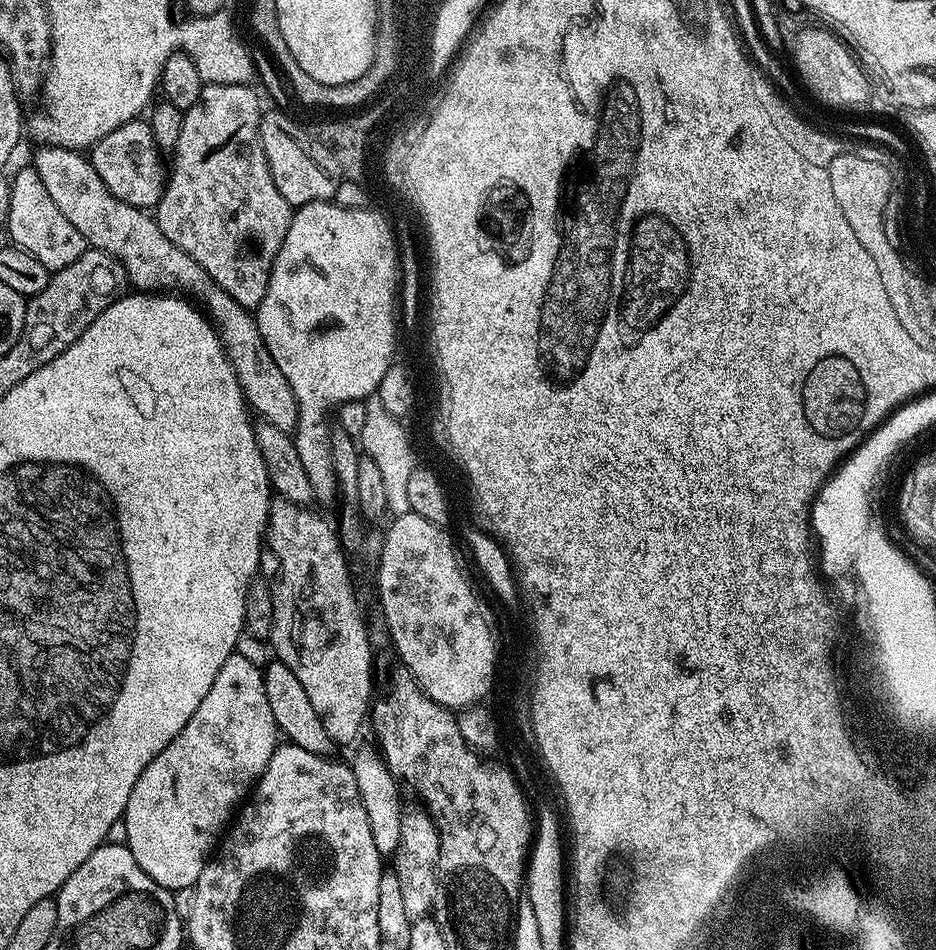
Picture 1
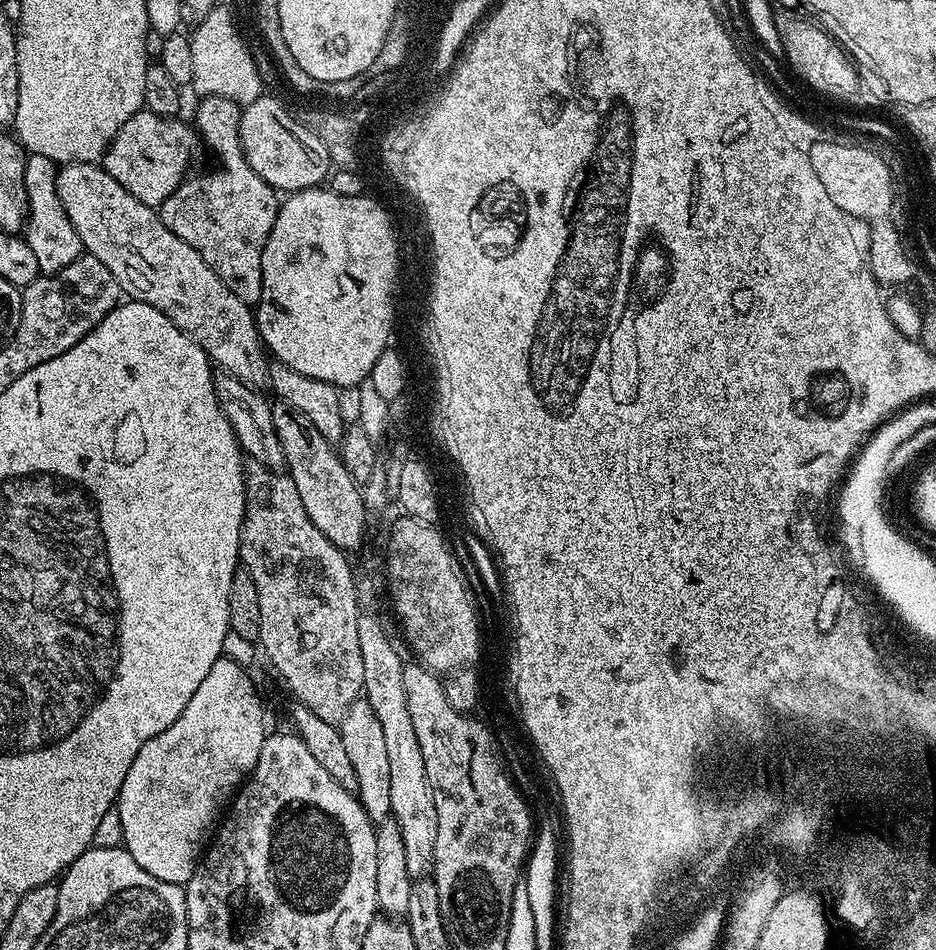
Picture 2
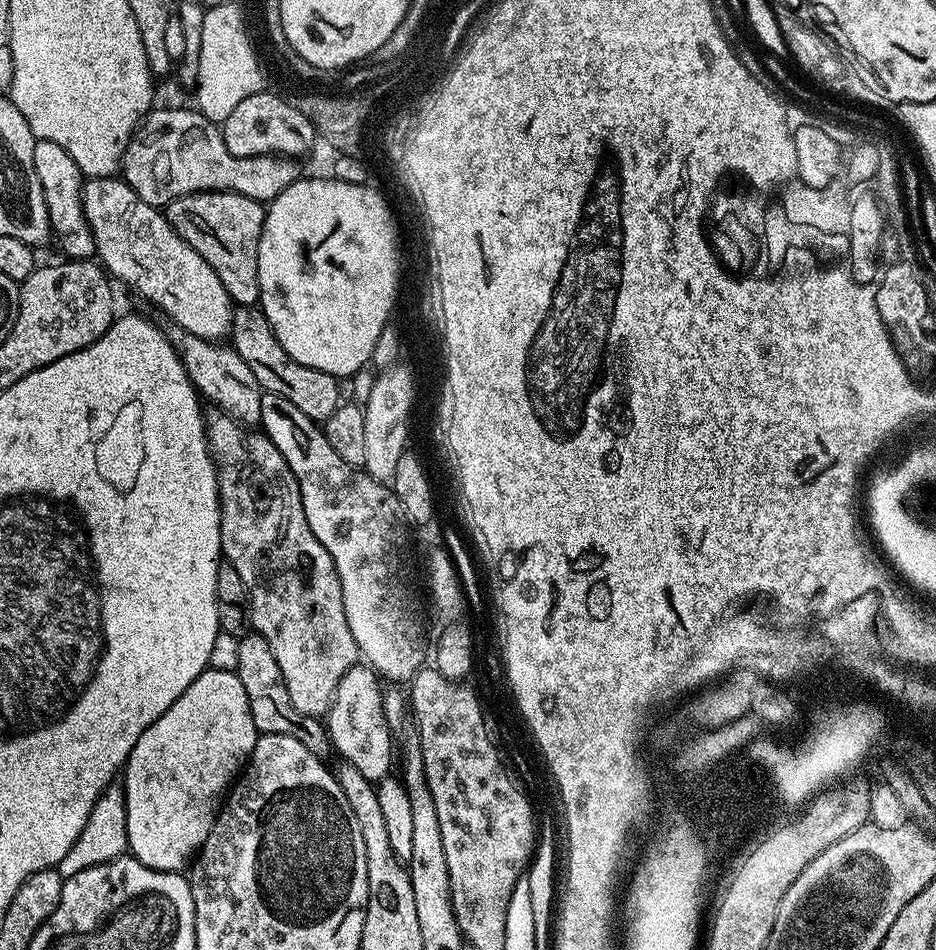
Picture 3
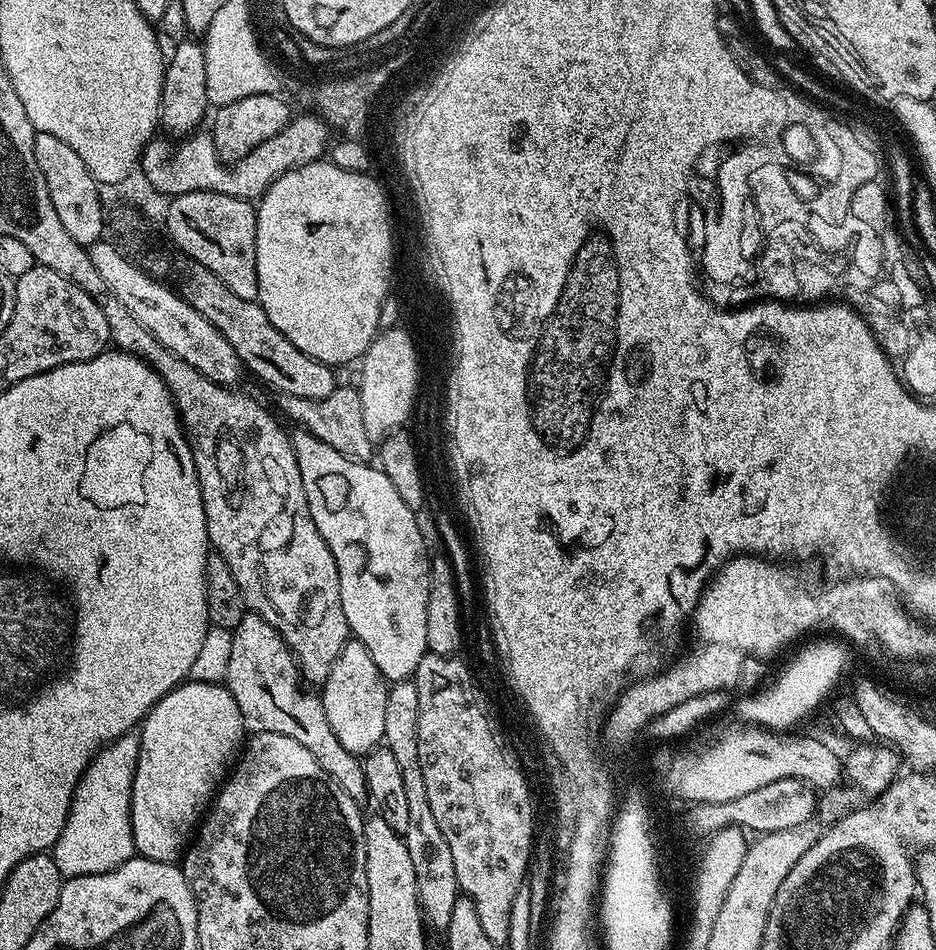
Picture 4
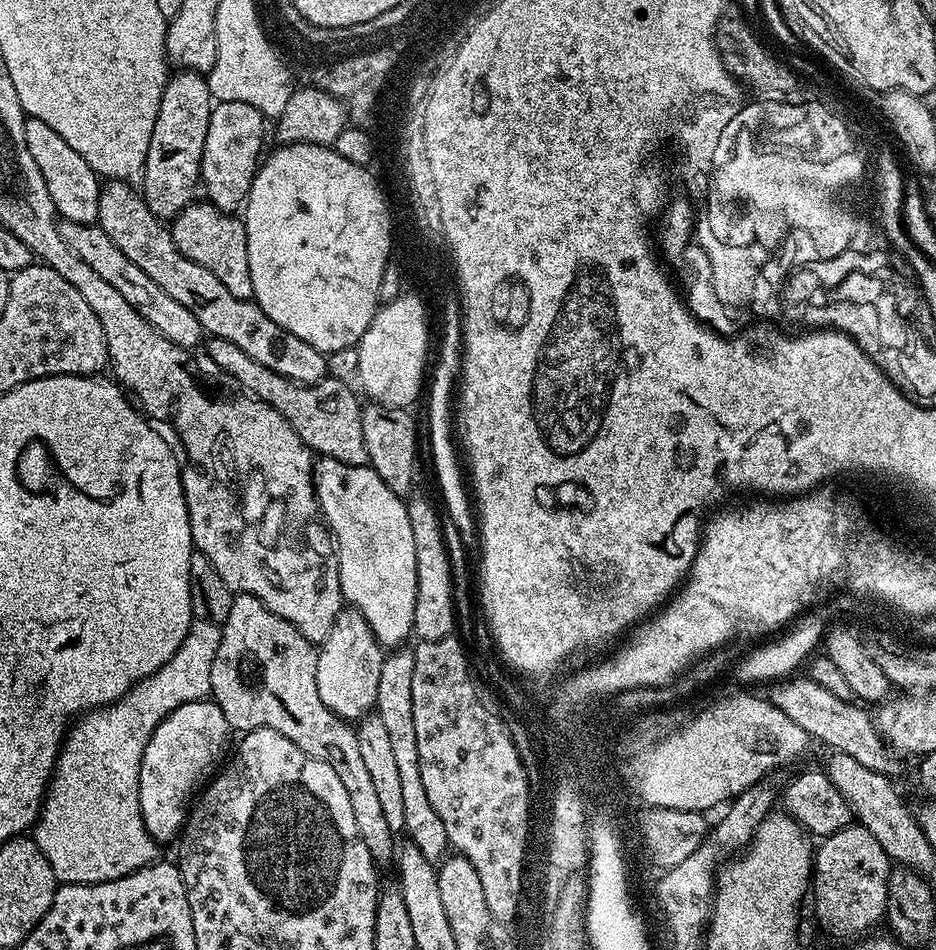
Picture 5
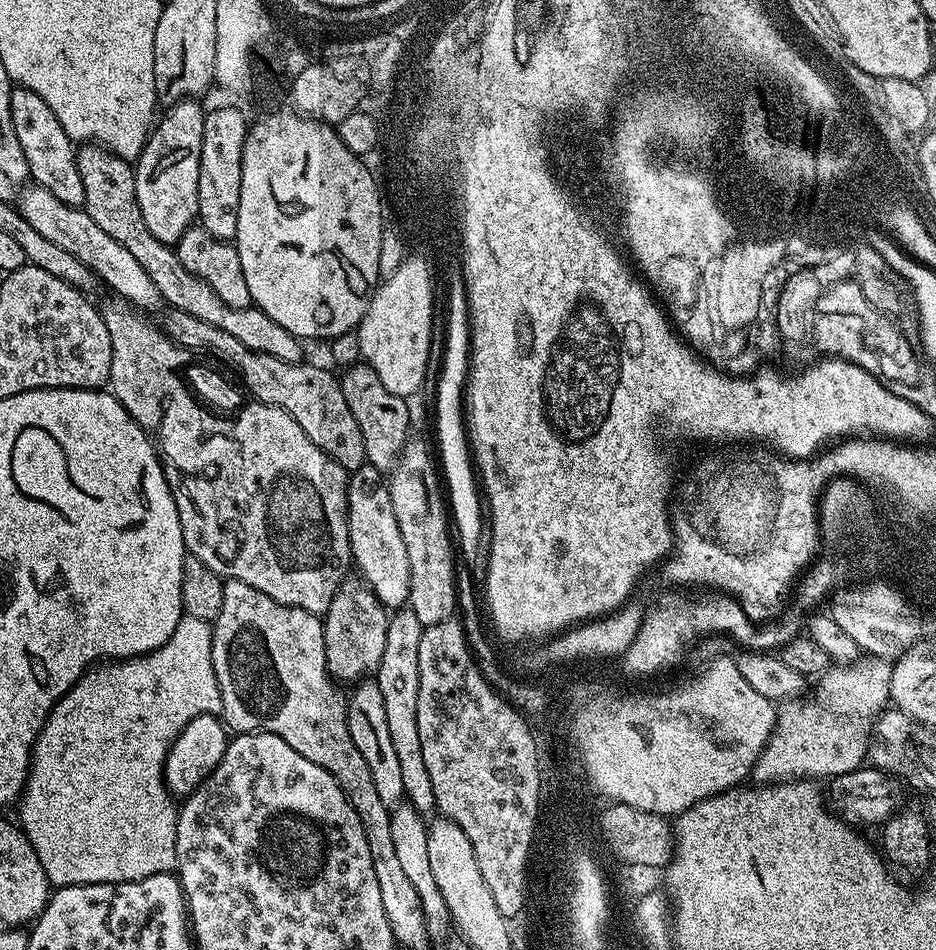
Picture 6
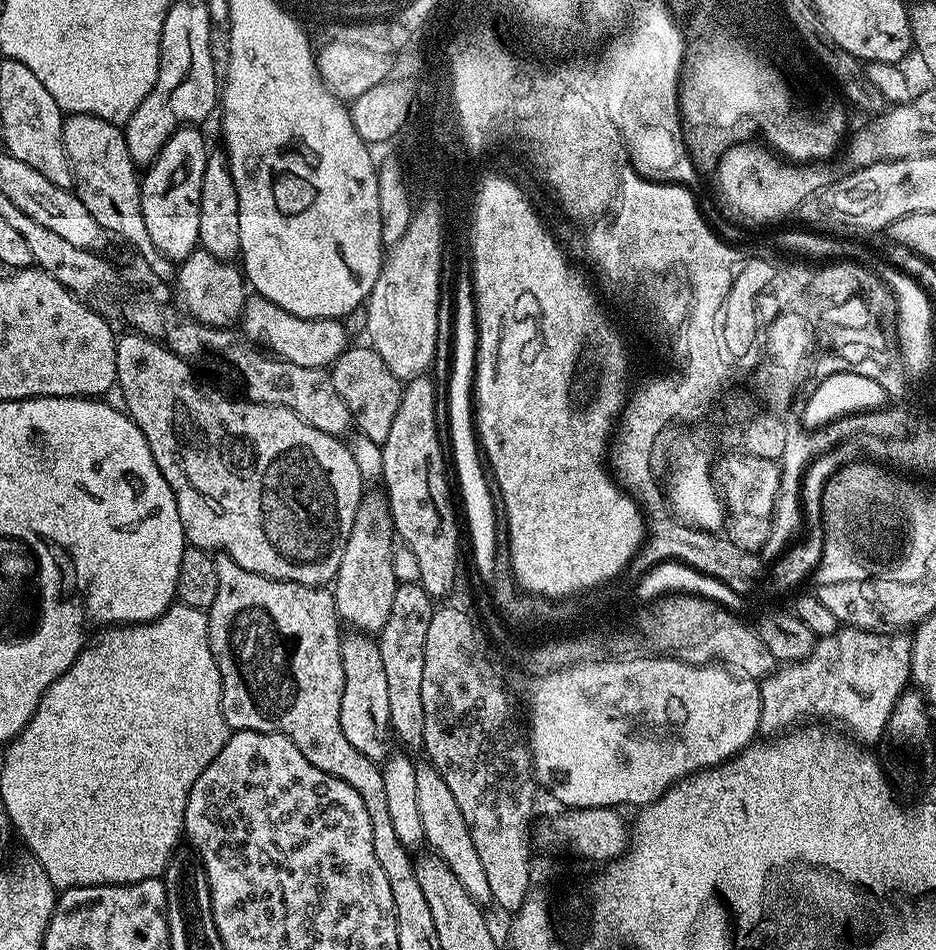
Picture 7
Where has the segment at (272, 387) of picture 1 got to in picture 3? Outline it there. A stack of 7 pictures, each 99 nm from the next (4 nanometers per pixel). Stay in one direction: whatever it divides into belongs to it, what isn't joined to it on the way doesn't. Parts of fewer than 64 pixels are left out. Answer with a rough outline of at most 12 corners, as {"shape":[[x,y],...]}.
{"shape":[[116,176],[82,206],[109,277],[217,342],[234,301],[161,209]]}

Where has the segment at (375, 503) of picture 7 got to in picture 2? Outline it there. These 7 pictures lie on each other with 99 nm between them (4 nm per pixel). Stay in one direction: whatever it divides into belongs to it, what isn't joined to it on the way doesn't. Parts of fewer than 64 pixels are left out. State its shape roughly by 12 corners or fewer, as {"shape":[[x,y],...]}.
{"shape":[[370,702],[338,725],[358,799],[373,822],[389,819],[390,757]]}

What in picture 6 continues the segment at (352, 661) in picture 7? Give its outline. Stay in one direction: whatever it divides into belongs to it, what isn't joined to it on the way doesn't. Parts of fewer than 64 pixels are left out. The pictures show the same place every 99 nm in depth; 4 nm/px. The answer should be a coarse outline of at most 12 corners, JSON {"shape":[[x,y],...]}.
{"shape":[[375,679],[346,700],[348,729],[382,806],[405,803]]}

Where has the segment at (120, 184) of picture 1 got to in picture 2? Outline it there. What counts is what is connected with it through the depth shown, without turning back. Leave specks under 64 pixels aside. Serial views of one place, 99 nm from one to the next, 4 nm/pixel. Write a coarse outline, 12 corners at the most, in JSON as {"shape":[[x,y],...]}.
{"shape":[[135,112],[102,167],[154,209],[186,179],[199,132]]}

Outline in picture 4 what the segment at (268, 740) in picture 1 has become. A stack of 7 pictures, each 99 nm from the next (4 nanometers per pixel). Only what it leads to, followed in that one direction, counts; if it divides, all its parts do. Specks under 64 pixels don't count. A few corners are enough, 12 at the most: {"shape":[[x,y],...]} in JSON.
{"shape":[[223,683],[149,710],[132,787],[136,850],[172,862],[246,740]]}

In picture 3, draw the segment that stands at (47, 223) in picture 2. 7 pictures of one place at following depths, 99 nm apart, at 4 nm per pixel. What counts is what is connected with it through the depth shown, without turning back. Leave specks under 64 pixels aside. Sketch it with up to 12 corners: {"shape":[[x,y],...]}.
{"shape":[[37,140],[34,170],[48,227],[68,260],[96,256],[82,206],[85,177],[54,142]]}

